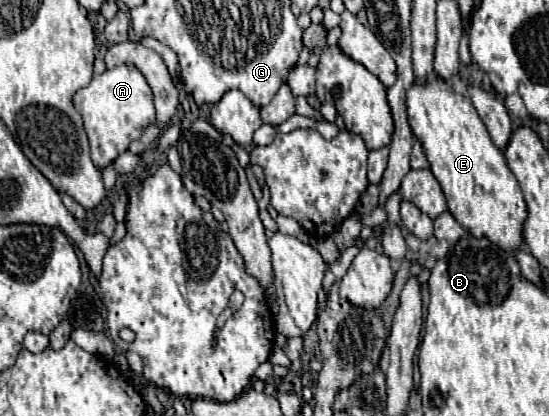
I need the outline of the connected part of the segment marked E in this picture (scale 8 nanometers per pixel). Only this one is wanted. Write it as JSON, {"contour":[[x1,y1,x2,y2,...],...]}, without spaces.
{"contour":[[432,75,426,83,416,83,406,93,408,121,424,143,430,169,448,201,448,211,470,231,472,237,486,237,506,251,520,251,524,245,522,227,526,221,526,201,510,171,504,153,492,143,482,119,468,99,452,93,450,85]]}

